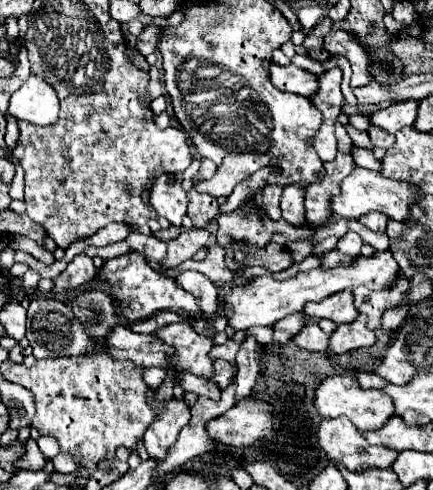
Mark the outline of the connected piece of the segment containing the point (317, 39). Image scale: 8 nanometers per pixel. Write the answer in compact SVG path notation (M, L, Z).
M325 17L325 19L321 19L319 25L309 29L309 33L307 33L305 41L303 41L303 47L307 49L309 57L313 57L317 61L329 59L329 53L323 49L323 37L331 31L331 25L333 25L333 21L329 21L329 17Z

